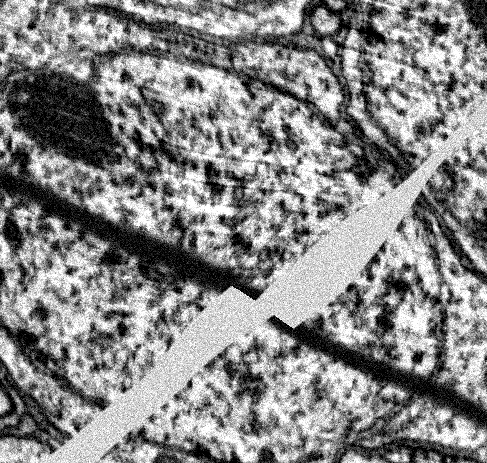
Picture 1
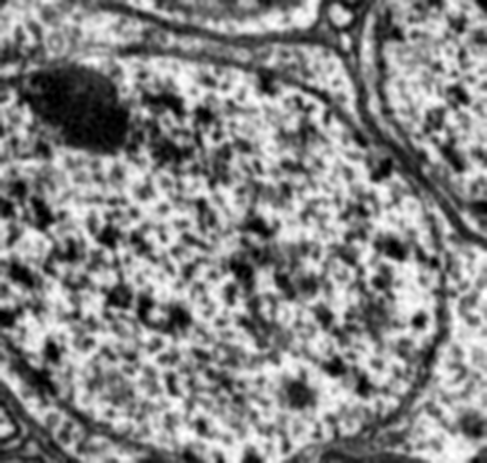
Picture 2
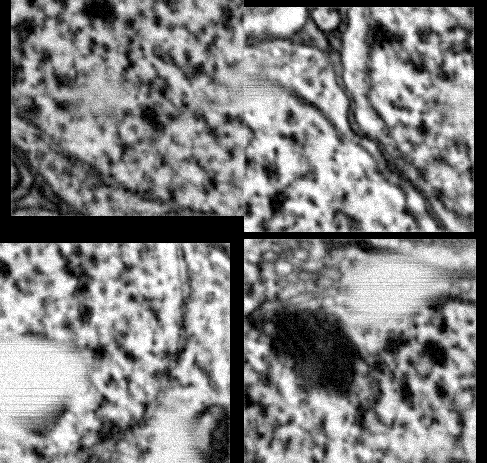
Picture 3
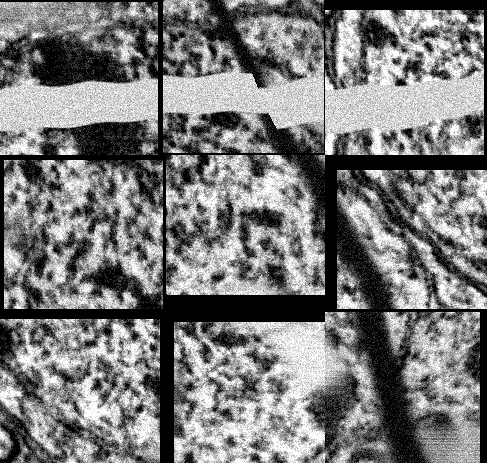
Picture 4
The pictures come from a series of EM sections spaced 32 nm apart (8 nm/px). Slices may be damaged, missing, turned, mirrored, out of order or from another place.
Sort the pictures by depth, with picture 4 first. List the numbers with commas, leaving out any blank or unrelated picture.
4, 3, 2, 1

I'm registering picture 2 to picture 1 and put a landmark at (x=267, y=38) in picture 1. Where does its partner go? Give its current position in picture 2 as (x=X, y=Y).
(x=287, y=37)

